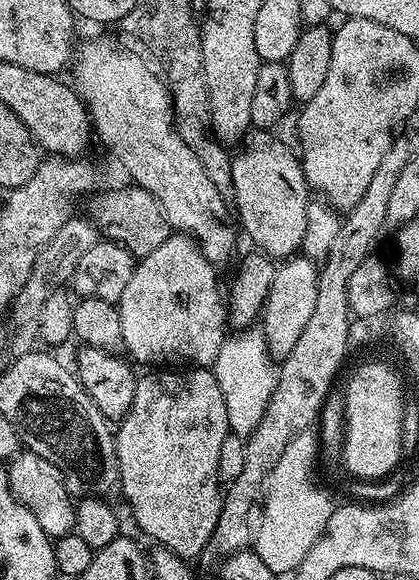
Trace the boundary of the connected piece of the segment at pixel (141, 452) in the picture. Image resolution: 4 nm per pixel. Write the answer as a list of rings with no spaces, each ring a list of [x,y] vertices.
[[[157,368],[157,369],[154,369],[154,370],[153,370],[153,371],[152,371],[152,372],[145,372],[145,373],[149,373],[149,374],[145,374],[145,375],[144,375],[144,374],[143,374],[143,373],[142,373],[142,374],[141,374],[141,375],[140,375],[140,377],[138,377],[138,379],[137,379],[137,387],[136,387],[136,388],[135,388],[135,400],[131,400],[131,408],[130,408],[130,409],[129,409],[129,411],[128,411],[128,412],[127,412],[127,416],[126,416],[126,417],[125,417],[125,418],[122,418],[122,419],[121,419],[121,421],[120,421],[120,423],[119,423],[119,425],[118,425],[118,426],[117,426],[117,427],[116,427],[116,430],[115,430],[115,441],[116,441],[116,444],[117,444],[117,477],[118,477],[118,479],[119,479],[119,490],[122,490],[122,492],[123,492],[123,493],[125,493],[125,502],[126,502],[126,504],[127,504],[127,505],[129,505],[129,510],[130,510],[130,512],[131,512],[131,513],[133,513],[133,518],[134,518],[134,520],[135,520],[135,521],[137,521],[137,526],[138,526],[138,528],[139,528],[139,529],[141,529],[141,530],[142,530],[142,532],[143,532],[143,533],[145,533],[145,534],[146,534],[146,536],[147,536],[147,537],[149,537],[149,538],[150,538],[150,540],[151,540],[151,541],[153,541],[153,542],[157,542],[157,543],[153,543],[153,544],[156,544],[156,545],[157,545],[157,546],[158,546],[158,547],[160,547],[160,549],[162,549],[162,550],[169,550],[169,551],[171,551],[171,552],[172,552],[172,554],[177,554],[177,555],[179,555],[179,556],[180,556],[180,557],[181,557],[181,558],[183,558],[183,559],[186,559],[186,560],[193,560],[193,558],[194,558],[194,559],[196,559],[196,558],[197,558],[197,557],[198,557],[198,556],[199,556],[199,555],[200,555],[200,554],[202,554],[202,552],[203,552],[203,551],[204,551],[204,550],[205,550],[205,545],[206,545],[206,544],[208,544],[208,542],[209,542],[209,541],[210,541],[210,540],[211,540],[211,532],[215,532],[215,523],[217,523],[217,521],[219,521],[219,512],[220,512],[220,511],[221,511],[221,499],[222,499],[222,497],[223,497],[223,479],[222,479],[222,476],[221,476],[221,473],[220,473],[220,472],[219,472],[219,448],[223,448],[223,440],[224,440],[224,439],[225,439],[225,437],[227,437],[227,435],[229,435],[229,434],[230,434],[230,433],[231,433],[231,427],[230,427],[230,425],[229,425],[229,417],[228,417],[228,416],[227,416],[227,404],[226,404],[226,403],[225,403],[225,401],[224,401],[224,400],[223,400],[223,392],[219,392],[219,384],[218,384],[218,383],[217,383],[217,381],[216,381],[216,380],[215,380],[215,376],[214,376],[214,375],[213,375],[213,372],[212,372],[212,369],[209,369],[209,368]]]

